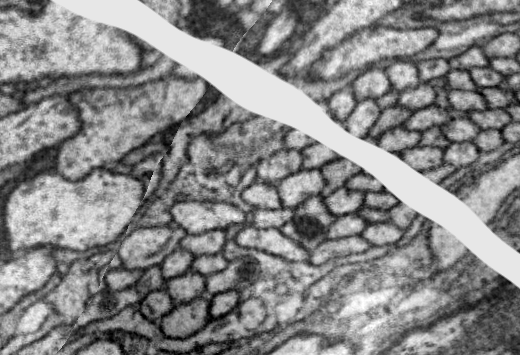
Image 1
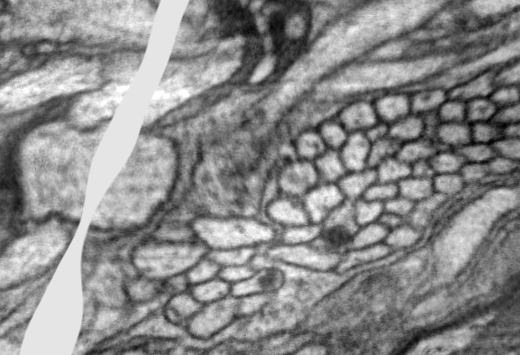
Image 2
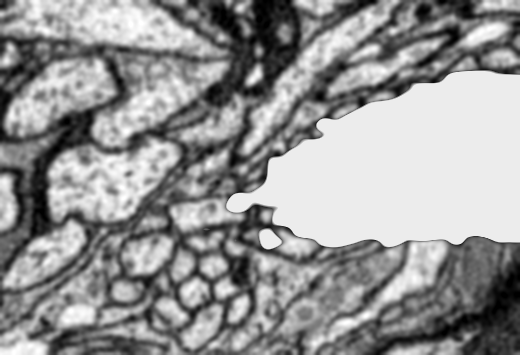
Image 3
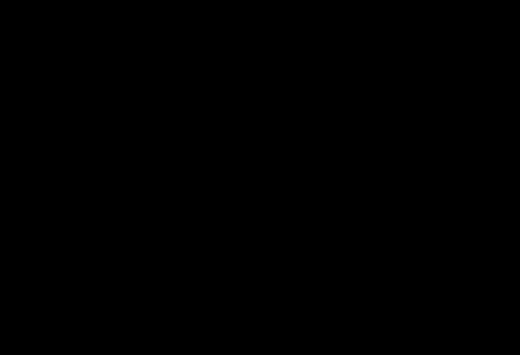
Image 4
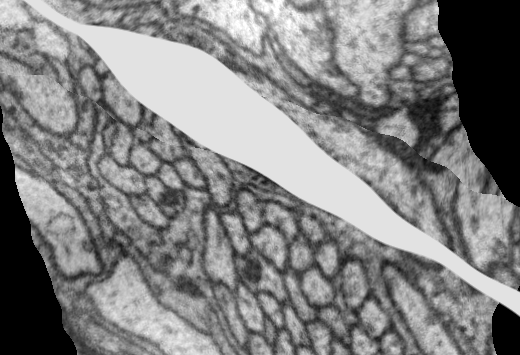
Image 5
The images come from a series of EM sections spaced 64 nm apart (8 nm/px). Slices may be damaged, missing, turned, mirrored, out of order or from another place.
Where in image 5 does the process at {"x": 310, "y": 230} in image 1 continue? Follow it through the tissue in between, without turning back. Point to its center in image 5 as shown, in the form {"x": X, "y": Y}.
{"x": 256, "y": 274}

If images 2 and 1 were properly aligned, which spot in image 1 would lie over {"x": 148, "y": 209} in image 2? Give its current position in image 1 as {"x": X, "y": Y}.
{"x": 116, "y": 230}

